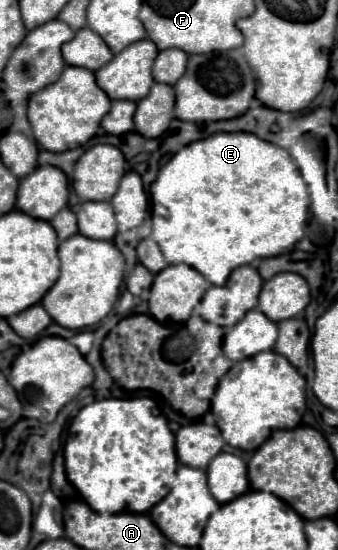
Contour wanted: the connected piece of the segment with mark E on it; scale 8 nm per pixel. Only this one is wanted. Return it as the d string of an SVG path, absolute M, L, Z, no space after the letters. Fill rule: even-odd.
M217 133L217 135L207 137L207 139L193 141L193 143L189 143L187 147L183 147L179 153L175 153L175 155L169 159L169 163L165 163L165 165L161 167L161 171L159 171L157 179L155 179L155 183L153 183L151 189L149 189L149 191L151 191L151 201L153 201L153 203L161 203L161 205L167 207L167 211L169 211L167 217L161 217L161 215L153 215L153 217L151 217L151 221L153 221L153 233L151 233L151 237L153 237L153 241L161 247L161 251L163 251L165 259L167 259L167 263L175 263L175 265L177 265L177 263L187 263L187 265L191 265L193 269L201 271L201 275L205 275L205 279L209 279L211 285L223 285L223 283L227 281L229 273L231 273L235 267L249 265L249 263L253 263L255 259L281 255L281 253L289 251L289 249L303 237L309 207L307 207L307 203L305 203L305 199L303 199L305 195L303 195L303 191L301 191L301 185L305 185L305 183L301 183L301 177L297 179L297 167L295 167L291 155L289 155L285 149L281 149L281 147L277 147L277 145L273 145L273 143L255 137L253 133Z

